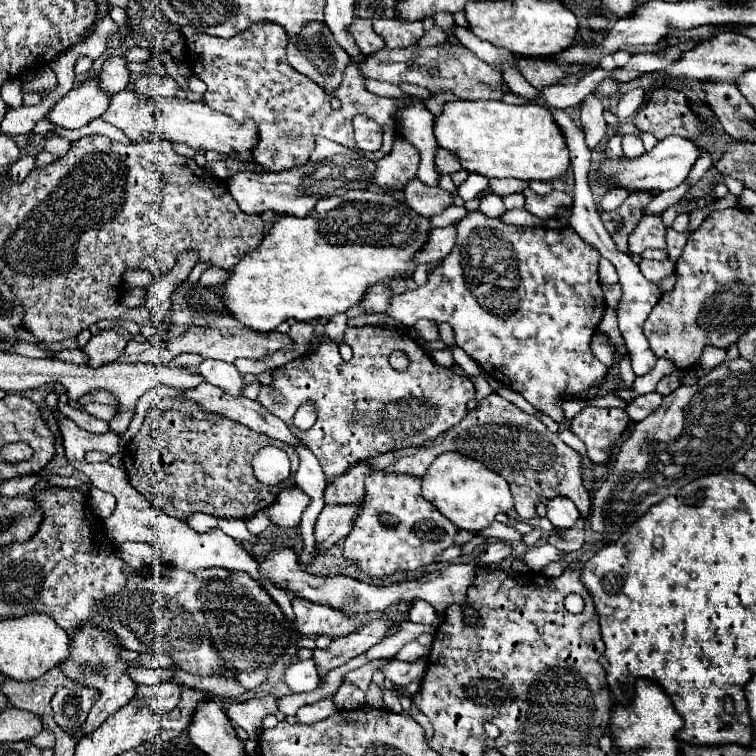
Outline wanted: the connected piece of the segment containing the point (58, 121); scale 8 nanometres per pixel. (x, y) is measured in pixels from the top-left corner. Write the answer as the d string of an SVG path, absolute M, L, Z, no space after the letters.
M97 77L87 79L79 89L71 89L45 119L57 127L79 129L99 117L109 103L109 97L97 87Z

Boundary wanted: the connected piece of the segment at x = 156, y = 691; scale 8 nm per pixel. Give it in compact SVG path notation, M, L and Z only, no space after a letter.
M173 681L159 683L159 685L153 685L153 687L139 685L137 697L145 699L149 703L149 707L153 711L157 711L157 715L163 715L163 713L169 713L177 707L179 697L181 697L181 687Z

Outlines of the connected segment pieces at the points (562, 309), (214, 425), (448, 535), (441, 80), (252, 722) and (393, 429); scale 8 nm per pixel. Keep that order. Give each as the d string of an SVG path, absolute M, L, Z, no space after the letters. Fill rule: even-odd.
M471 211L465 219L461 219L457 223L457 245L453 247L453 251L443 259L443 263L439 267L433 267L433 273L429 273L429 281L415 289L415 291L405 291L401 295L393 295L389 299L387 305L387 315L401 325L413 325L419 319L429 319L433 323L449 323L455 331L455 341L457 345L479 363L479 367L493 379L497 379L501 385L521 393L535 409L543 411L545 415L549 415L555 423L563 421L563 409L561 409L561 399L559 393L571 393L577 395L581 391L587 391L593 383L601 381L609 367L599 363L599 359L591 353L591 337L605 313L605 301L601 295L601 285L599 285L599 273L597 273L597 265L599 265L599 253L595 247L589 247L589 243L585 243L571 227L565 227L563 231L555 231L555 229L547 229L547 227L513 227L513 225L505 225L499 219L491 219L479 211Z
M189 401L173 409L151 409L139 433L123 451L123 465L131 485L153 503L155 509L187 521L193 513L215 517L249 519L257 511L267 509L281 487L261 485L253 475L253 455L267 445L281 449L277 439L257 435L249 427L221 415L195 407Z
M371 473L365 479L363 511L345 539L345 557L371 577L417 571L453 545L457 529L429 501L421 499L421 479Z
M449 41L435 47L411 45L403 49L381 49L369 55L359 69L377 81L391 81L393 85L413 83L425 87L429 93L453 93L457 99L503 99L503 95L509 93L501 67L481 61L463 45Z
M269 695L261 699L249 699L245 703L227 703L225 713L233 725L247 731L249 739L259 739L263 731L263 719L277 713L277 701L277 697Z
M363 325L347 327L343 341L353 349L349 361L341 359L337 341L323 337L315 353L273 369L273 383L269 387L263 385L259 391L259 403L283 419L313 451L327 477L339 477L367 457L419 447L467 415L467 403L475 397L473 383L437 365L411 337L377 325ZM393 351L403 351L409 357L405 371L395 371L389 365ZM273 389L287 399L285 405L271 403ZM309 401L315 405L317 421L311 429L303 431L293 425L293 415L297 407Z

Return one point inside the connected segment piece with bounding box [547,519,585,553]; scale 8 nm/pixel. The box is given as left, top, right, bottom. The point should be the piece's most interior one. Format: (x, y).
(569, 540)

